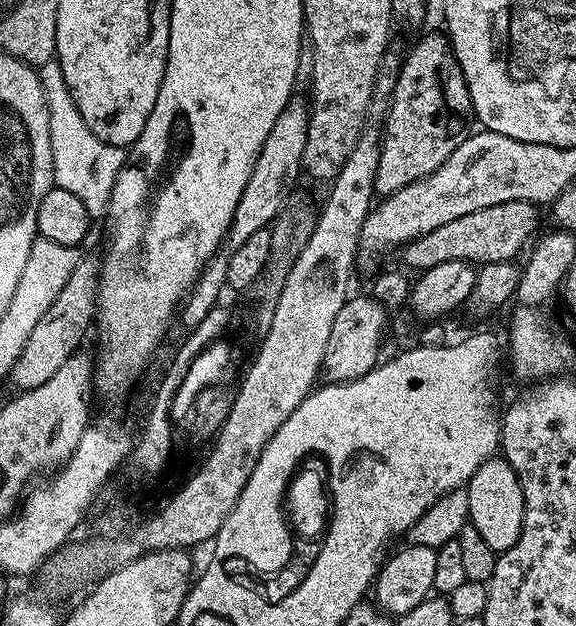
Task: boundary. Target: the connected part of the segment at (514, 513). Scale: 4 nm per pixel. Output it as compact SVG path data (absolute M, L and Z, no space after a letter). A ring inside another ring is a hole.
M494 455L484 461L469 480L469 521L479 535L483 535L483 543L500 555L514 545L521 534L523 523L523 487L519 487L519 479L509 462Z

